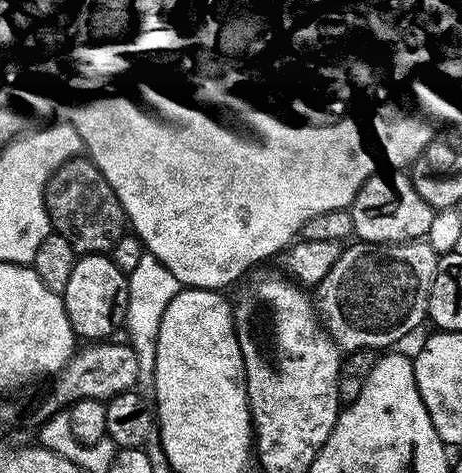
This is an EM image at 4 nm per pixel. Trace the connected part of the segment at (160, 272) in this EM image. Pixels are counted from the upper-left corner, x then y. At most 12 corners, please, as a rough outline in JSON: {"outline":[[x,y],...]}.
{"outline":[[147,250],[127,275],[123,332],[154,380],[161,317],[181,285]]}

